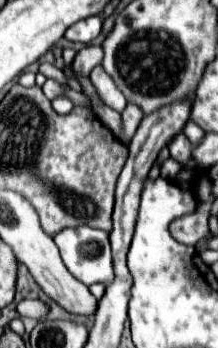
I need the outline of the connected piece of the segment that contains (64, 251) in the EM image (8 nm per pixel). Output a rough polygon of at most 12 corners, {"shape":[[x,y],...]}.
{"shape":[[69,227],[53,237],[69,273],[109,285],[109,235]]}

